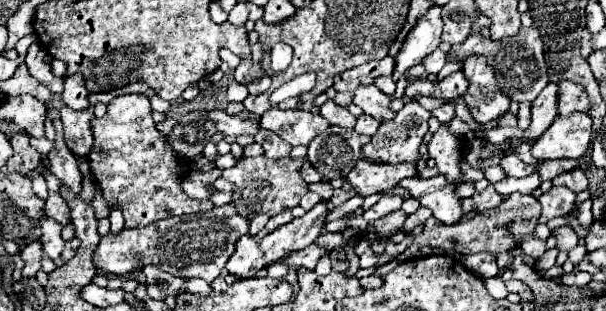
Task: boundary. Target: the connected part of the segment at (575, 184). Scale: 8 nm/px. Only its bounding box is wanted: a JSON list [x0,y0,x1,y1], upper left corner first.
[553,168,587,192]

